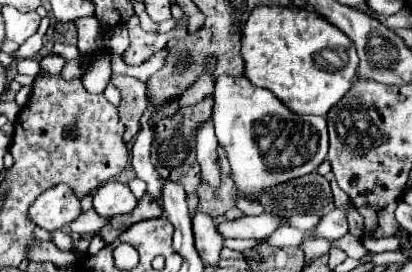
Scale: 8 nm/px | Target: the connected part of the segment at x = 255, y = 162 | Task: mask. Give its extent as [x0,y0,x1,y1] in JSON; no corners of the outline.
[212,76,328,196]

